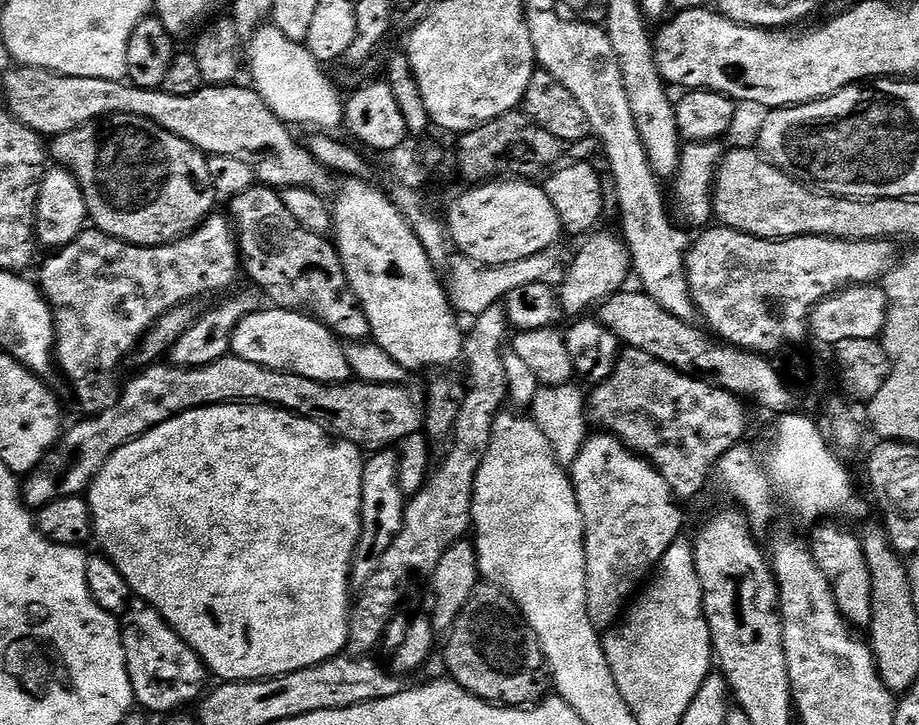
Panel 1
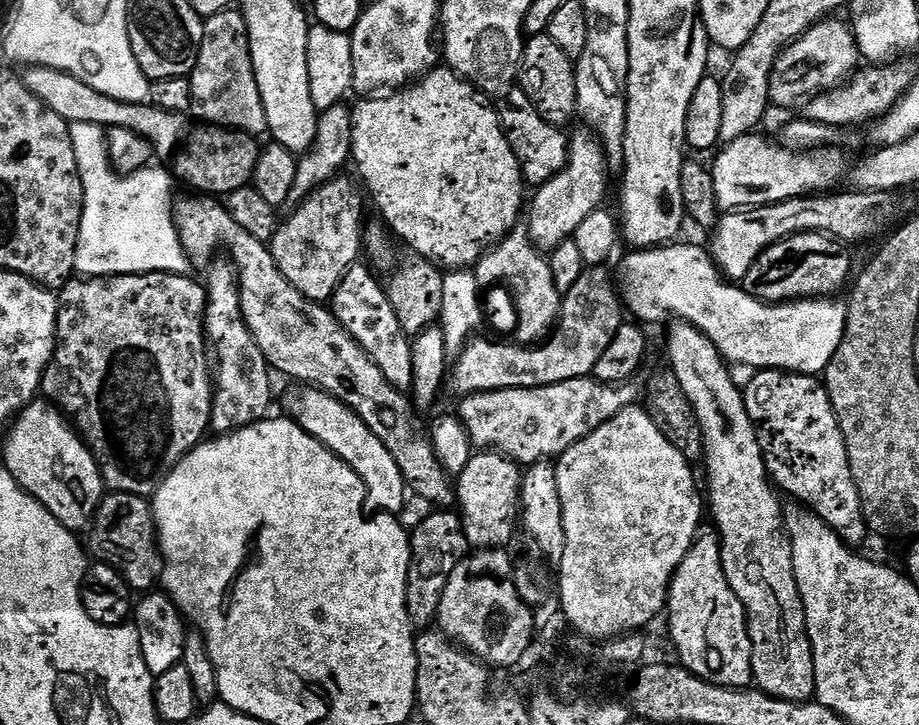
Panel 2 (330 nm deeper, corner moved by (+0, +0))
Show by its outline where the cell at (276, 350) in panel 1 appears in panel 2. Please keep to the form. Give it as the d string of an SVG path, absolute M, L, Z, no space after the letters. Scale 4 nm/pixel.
M325 390L312 391L316 392L308 392L300 400L304 407L304 429L328 445L336 456L342 457L359 474L368 491L371 507L380 508L376 510L384 514L400 514L404 508L406 485L398 462L394 462L394 454L390 454L382 438L341 397Z

